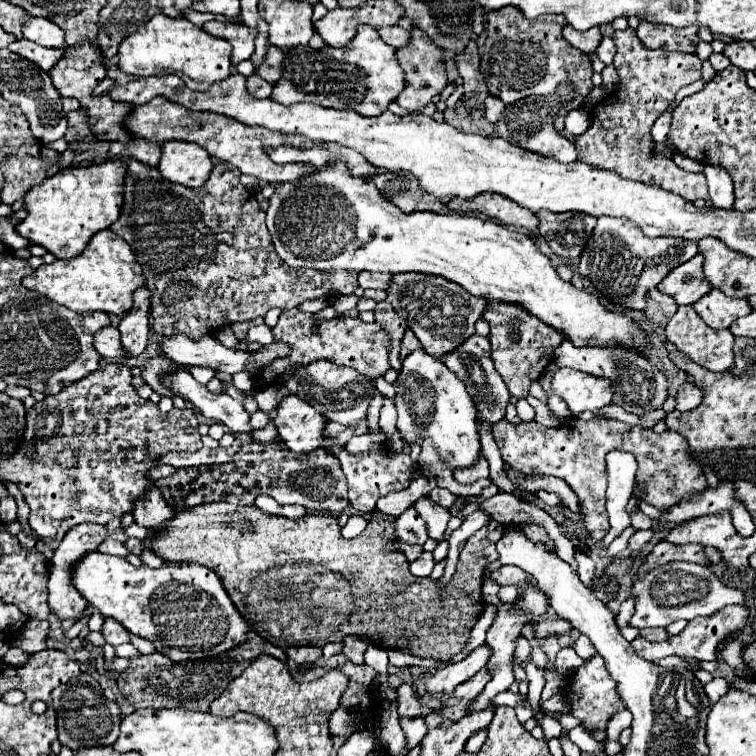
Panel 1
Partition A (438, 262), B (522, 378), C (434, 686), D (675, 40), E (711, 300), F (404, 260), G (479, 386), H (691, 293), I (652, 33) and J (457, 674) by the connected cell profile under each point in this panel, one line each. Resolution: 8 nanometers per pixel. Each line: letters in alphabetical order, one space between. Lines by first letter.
A F
B
C J
D I
E
G
H

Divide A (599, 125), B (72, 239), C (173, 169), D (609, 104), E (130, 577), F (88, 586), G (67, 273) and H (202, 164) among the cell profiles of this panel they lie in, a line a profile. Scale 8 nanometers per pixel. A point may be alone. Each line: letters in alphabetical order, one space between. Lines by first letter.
A D
B
C H
E F
G

